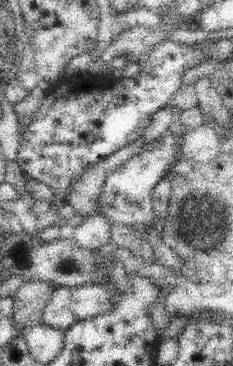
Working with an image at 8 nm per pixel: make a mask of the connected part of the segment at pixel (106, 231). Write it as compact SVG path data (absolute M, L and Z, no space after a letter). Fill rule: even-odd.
M92 213L82 218L72 237L78 242L78 246L88 250L99 250L102 245L112 242L110 234L111 221L104 214Z

